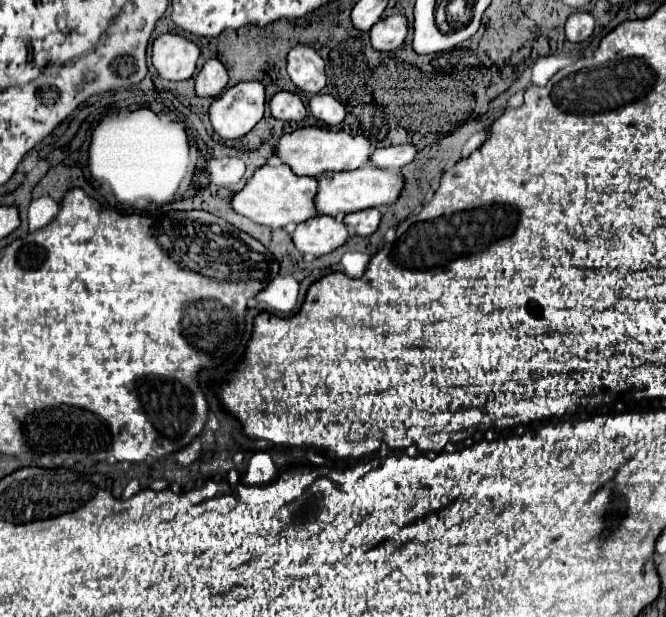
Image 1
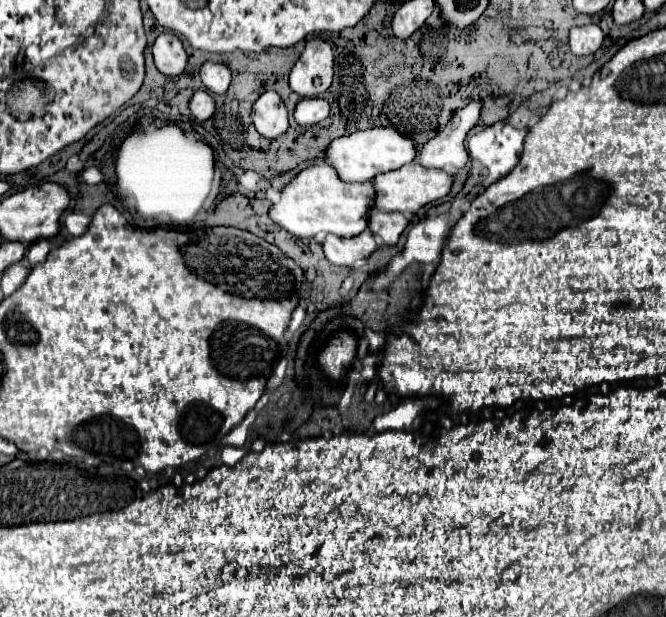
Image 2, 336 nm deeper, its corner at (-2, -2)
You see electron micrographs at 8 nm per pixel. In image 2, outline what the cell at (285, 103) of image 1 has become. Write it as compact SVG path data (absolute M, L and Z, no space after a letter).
M265 92L253 104L253 126L265 138L277 138L289 128L289 112L277 92Z

